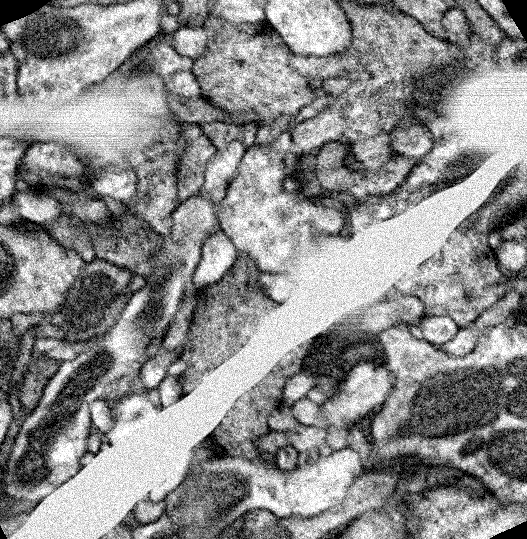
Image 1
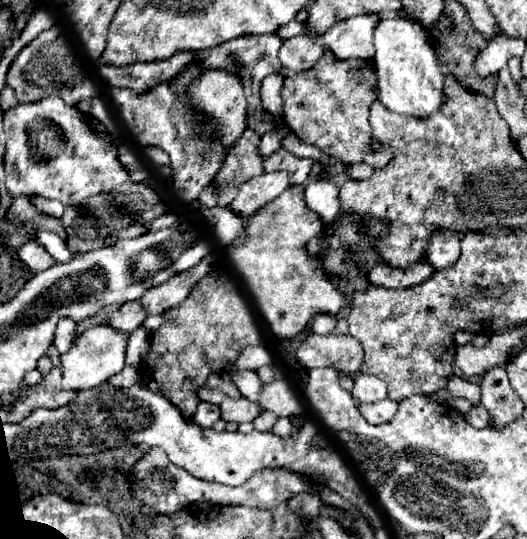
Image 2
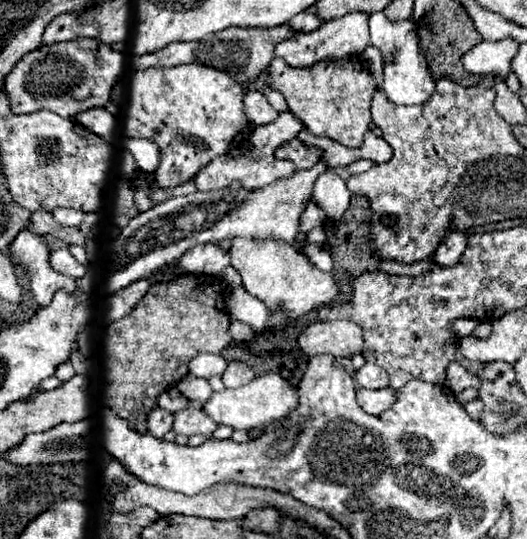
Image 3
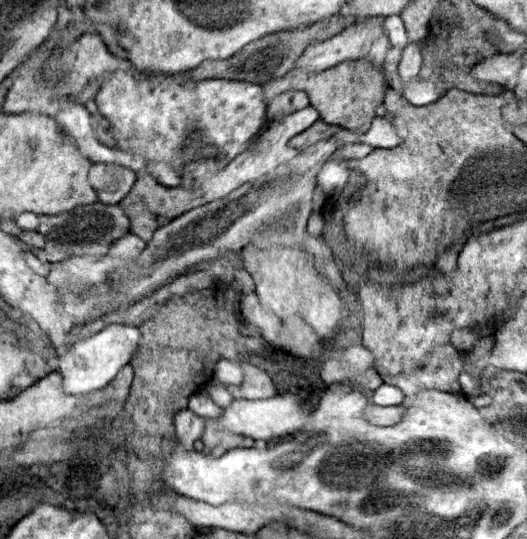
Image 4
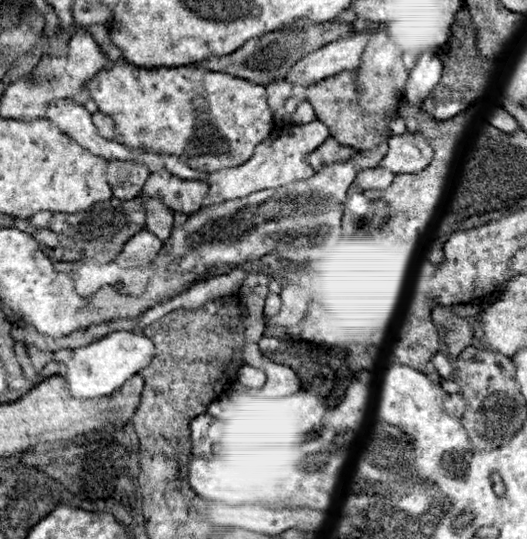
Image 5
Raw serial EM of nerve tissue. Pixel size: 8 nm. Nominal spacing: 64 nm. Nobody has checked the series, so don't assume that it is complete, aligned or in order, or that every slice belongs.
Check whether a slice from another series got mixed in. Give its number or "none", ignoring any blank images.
none

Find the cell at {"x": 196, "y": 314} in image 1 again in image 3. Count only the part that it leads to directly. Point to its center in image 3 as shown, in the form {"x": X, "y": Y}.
{"x": 149, "y": 351}

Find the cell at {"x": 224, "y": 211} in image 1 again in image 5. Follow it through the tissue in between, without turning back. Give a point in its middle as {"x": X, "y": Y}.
{"x": 303, "y": 287}

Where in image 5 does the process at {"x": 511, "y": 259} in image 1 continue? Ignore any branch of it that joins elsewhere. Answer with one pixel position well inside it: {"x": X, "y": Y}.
{"x": 526, "y": 312}

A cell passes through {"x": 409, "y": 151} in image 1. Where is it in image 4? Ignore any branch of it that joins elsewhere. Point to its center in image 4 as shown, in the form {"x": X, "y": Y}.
{"x": 448, "y": 262}

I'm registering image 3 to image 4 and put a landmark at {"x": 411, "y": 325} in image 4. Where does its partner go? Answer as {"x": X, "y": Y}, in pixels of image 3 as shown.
{"x": 405, "y": 307}

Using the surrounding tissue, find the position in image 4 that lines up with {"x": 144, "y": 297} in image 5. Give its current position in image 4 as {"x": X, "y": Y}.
{"x": 132, "y": 291}

